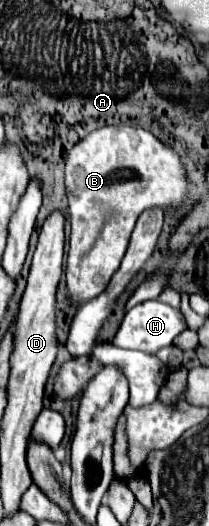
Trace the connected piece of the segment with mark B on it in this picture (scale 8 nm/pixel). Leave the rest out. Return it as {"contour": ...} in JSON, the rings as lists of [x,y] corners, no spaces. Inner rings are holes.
{"contour":[[[121,125],[97,129],[69,151],[65,183],[71,223],[65,283],[69,305],[79,307],[105,291],[127,251],[135,221],[145,209],[183,209],[187,179],[171,147],[145,129]],[[119,171],[131,171],[131,177],[121,177]]]}

